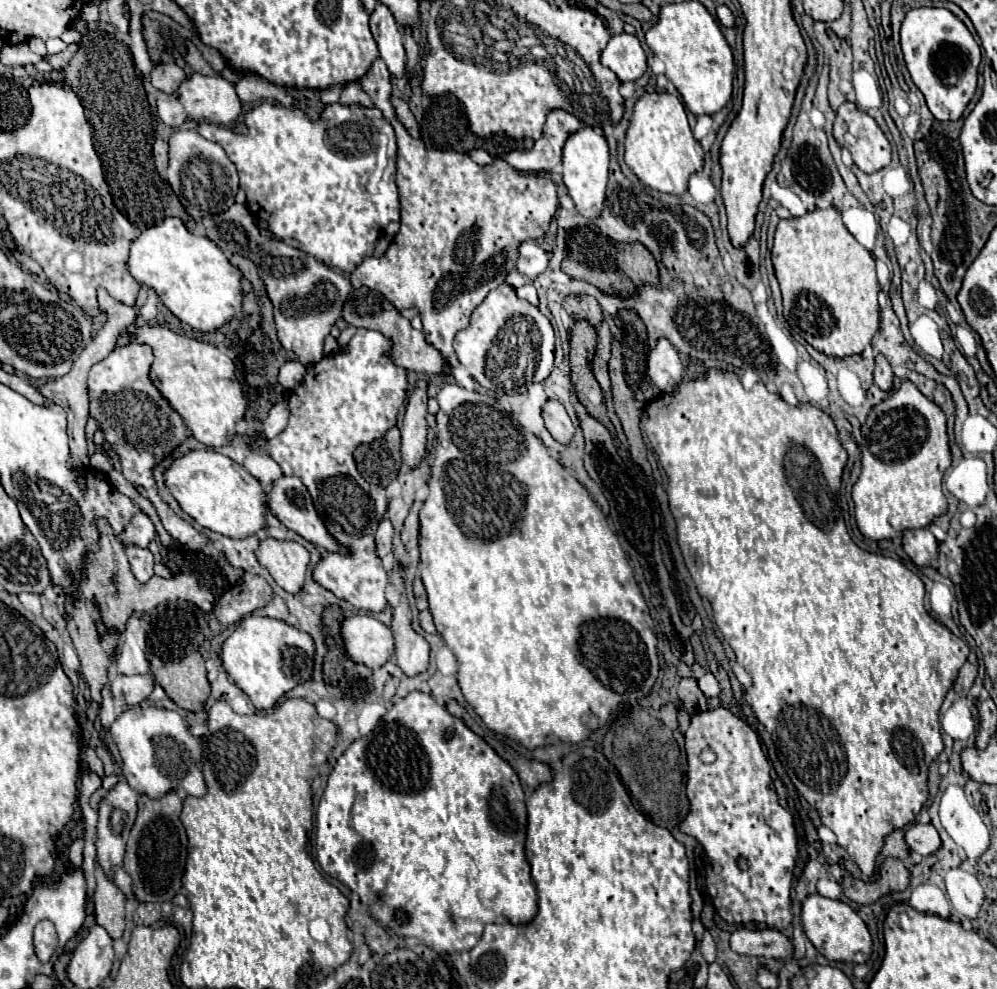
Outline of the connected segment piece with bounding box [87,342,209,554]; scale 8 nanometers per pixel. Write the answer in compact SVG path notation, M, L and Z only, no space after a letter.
M127 344L123 348L115 348L105 360L97 362L89 372L89 402L91 402L91 416L95 416L99 428L105 432L105 440L111 448L121 456L121 472L123 476L141 486L147 498L153 502L165 530L179 540L179 546L184 552L202 553L203 546L209 542L205 534L199 534L191 528L185 520L177 518L173 510L159 498L151 468L159 462L167 452L179 446L191 432L185 428L181 416L169 408L167 400L153 388L149 380L149 366L153 362L153 354L149 348L141 344Z

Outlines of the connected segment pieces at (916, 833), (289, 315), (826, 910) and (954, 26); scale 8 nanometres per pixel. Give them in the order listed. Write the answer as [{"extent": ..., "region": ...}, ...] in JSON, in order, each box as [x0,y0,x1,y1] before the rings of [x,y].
[{"extent":[905,824,941,856],"region":[[[911,824],[905,828],[905,842],[911,852],[917,852],[921,856],[935,854],[941,846],[941,838],[931,824]]]},{"extent":[203,204,351,366],"region":[[[233,204],[233,208],[229,208],[229,212],[223,212],[221,216],[203,218],[203,224],[207,228],[207,238],[213,244],[217,244],[221,250],[241,254],[257,266],[259,278],[267,288],[269,300],[275,310],[277,336],[281,344],[287,350],[293,350],[303,366],[317,364],[325,356],[323,342],[341,316],[343,302],[351,292],[349,278],[333,272],[313,256],[291,248],[277,238],[261,236],[259,228],[253,222],[253,216],[241,204]]]},{"extent":[801,894,871,962],"region":[[[811,894],[803,900],[801,922],[807,938],[829,960],[839,962],[865,962],[871,954],[871,934],[859,914],[841,900],[831,900],[821,894]]]},{"extent":[901,8,981,120],"region":[[[913,8],[901,24],[901,48],[915,86],[923,92],[933,118],[959,120],[977,90],[981,52],[967,26],[945,8]]]}]

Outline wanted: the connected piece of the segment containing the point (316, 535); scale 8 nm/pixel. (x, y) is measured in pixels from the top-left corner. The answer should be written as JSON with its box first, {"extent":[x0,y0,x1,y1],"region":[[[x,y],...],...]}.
{"extent":[267,476,345,552],"region":[[[281,476],[279,480],[275,480],[271,484],[271,492],[267,494],[267,504],[269,504],[269,510],[273,512],[273,516],[283,524],[287,526],[289,530],[297,532],[299,536],[303,536],[305,540],[313,542],[313,544],[319,544],[321,548],[325,550],[333,550],[333,552],[345,552],[345,548],[341,548],[331,536],[329,532],[325,532],[325,524],[321,524],[321,518],[317,516],[317,510],[311,502],[311,496],[307,492],[307,488],[303,486],[303,482],[297,478],[297,476]]]}

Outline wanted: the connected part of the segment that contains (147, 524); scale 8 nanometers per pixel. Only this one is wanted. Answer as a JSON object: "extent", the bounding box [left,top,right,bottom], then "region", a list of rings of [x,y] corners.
{"extent":[117,512,155,548],"region":[[[143,512],[133,514],[131,520],[125,524],[123,532],[117,534],[117,542],[119,542],[123,548],[127,548],[127,546],[147,548],[153,538],[155,538],[155,528],[153,528],[151,520],[149,520]]]}

